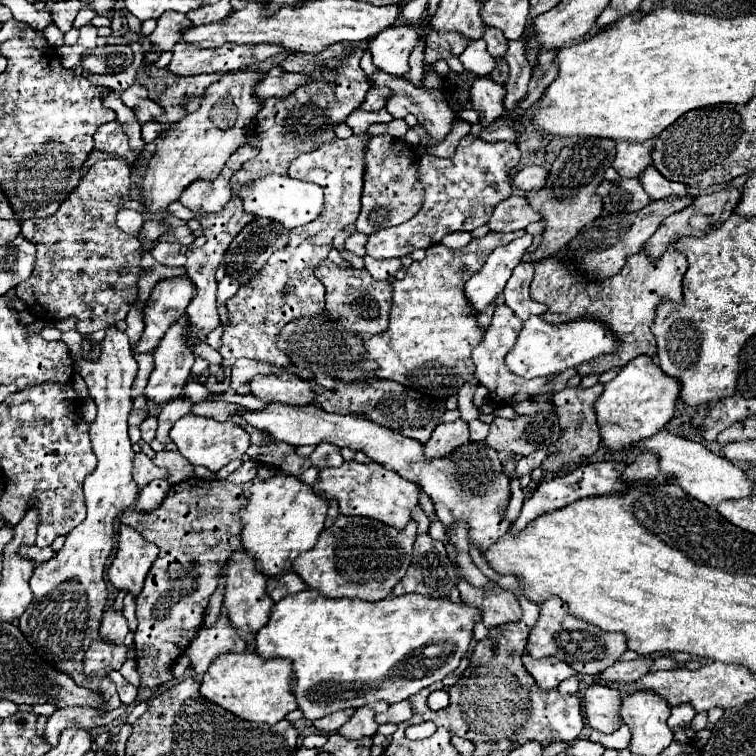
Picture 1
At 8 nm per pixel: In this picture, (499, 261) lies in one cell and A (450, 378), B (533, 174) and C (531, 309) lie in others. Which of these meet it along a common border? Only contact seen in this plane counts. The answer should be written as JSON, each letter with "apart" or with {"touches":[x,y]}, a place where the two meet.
{"A":{"touches":[479,270]},"B":"apart","C":{"touches":[509,277]}}

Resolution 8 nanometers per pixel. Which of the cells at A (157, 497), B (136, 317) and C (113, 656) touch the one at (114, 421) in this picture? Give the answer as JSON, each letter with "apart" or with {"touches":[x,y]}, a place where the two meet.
{"A":{"touches":[136,498]},"B":{"touches":[129,340]},"C":{"touches":[83,659]}}

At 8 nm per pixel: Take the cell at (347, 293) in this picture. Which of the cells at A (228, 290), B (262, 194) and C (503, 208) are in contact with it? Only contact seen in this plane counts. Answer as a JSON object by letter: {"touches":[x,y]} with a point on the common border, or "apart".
{"A":"apart","B":"apart","C":"apart"}

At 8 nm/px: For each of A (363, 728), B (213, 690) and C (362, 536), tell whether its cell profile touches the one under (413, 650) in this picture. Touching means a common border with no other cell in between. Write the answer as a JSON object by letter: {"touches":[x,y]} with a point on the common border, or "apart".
{"A":{"touches":[372,702]},"B":{"touches":[292,671]},"C":{"touches":[346,597]}}

